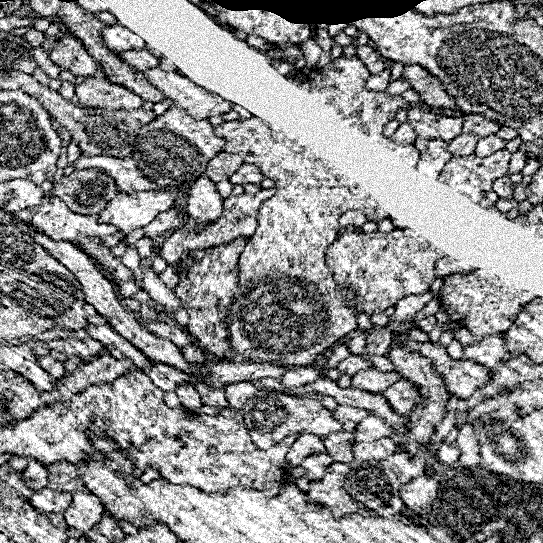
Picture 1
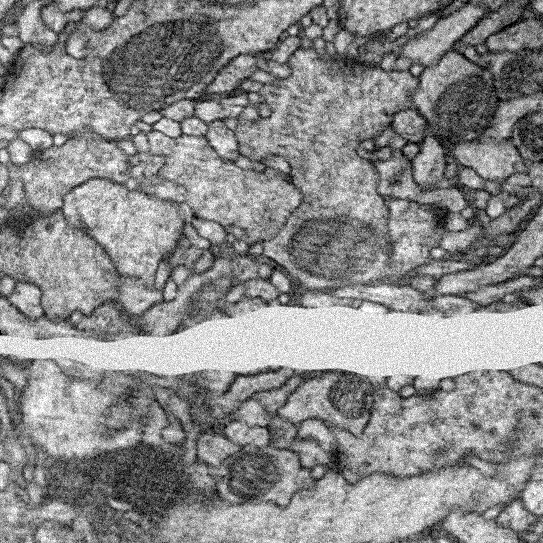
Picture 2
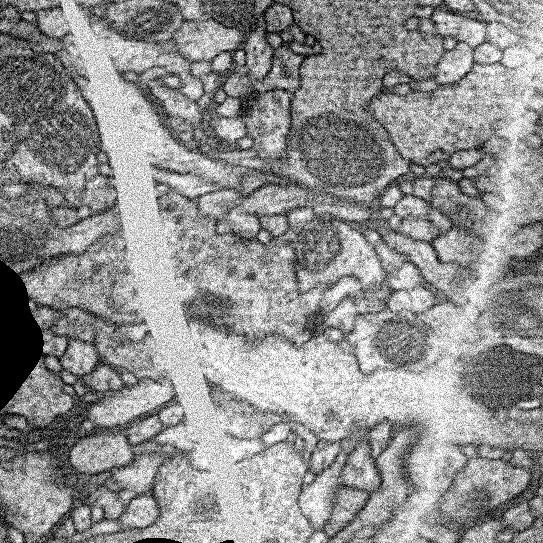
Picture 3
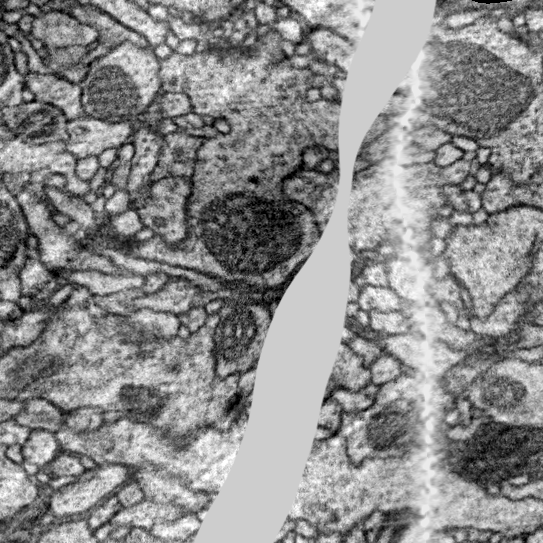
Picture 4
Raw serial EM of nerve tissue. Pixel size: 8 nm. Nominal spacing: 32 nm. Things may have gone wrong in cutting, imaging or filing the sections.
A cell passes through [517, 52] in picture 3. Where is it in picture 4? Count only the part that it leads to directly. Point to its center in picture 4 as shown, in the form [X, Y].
[447, 154]

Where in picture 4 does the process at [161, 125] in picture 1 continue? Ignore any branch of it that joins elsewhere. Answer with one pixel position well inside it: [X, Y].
[122, 82]

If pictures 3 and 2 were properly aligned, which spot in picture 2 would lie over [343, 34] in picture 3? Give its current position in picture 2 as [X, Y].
[332, 131]

